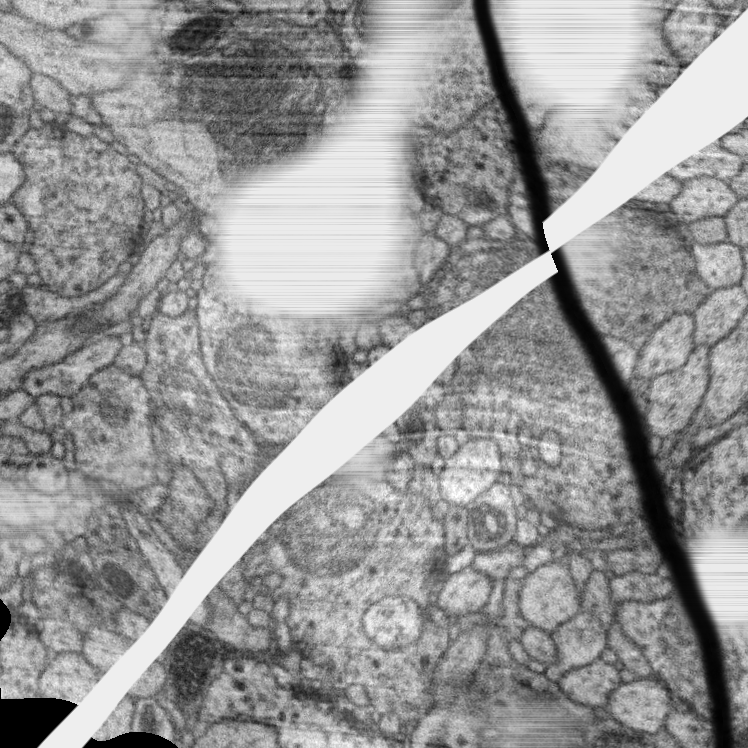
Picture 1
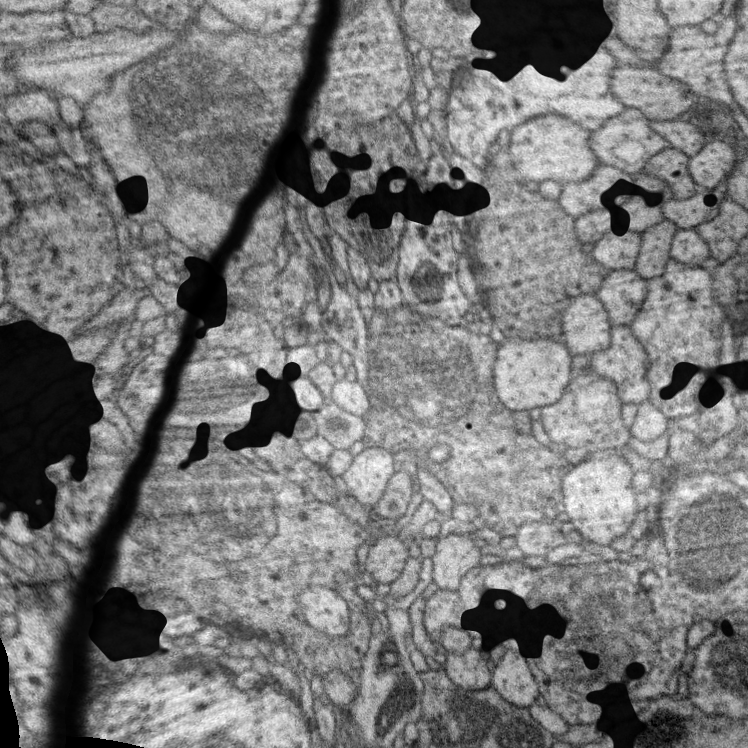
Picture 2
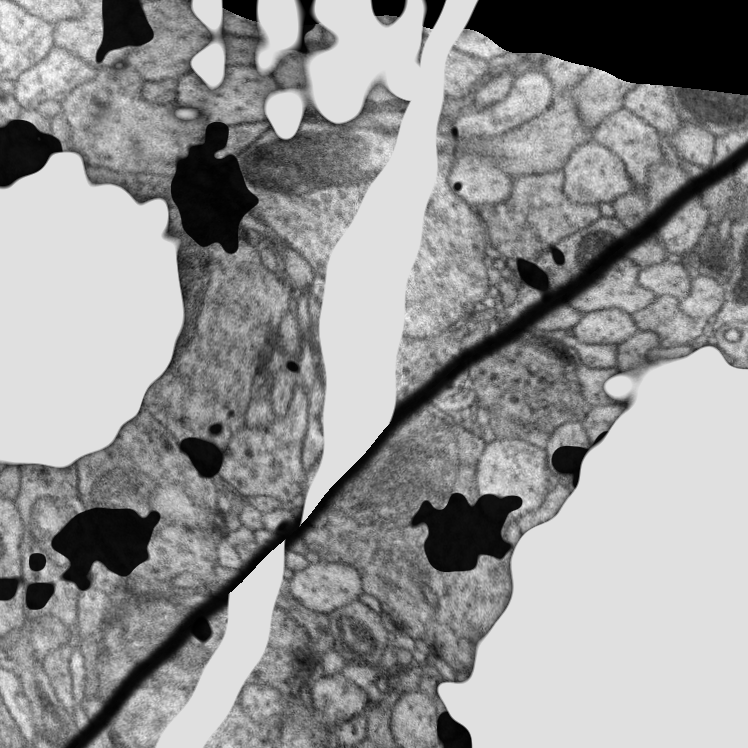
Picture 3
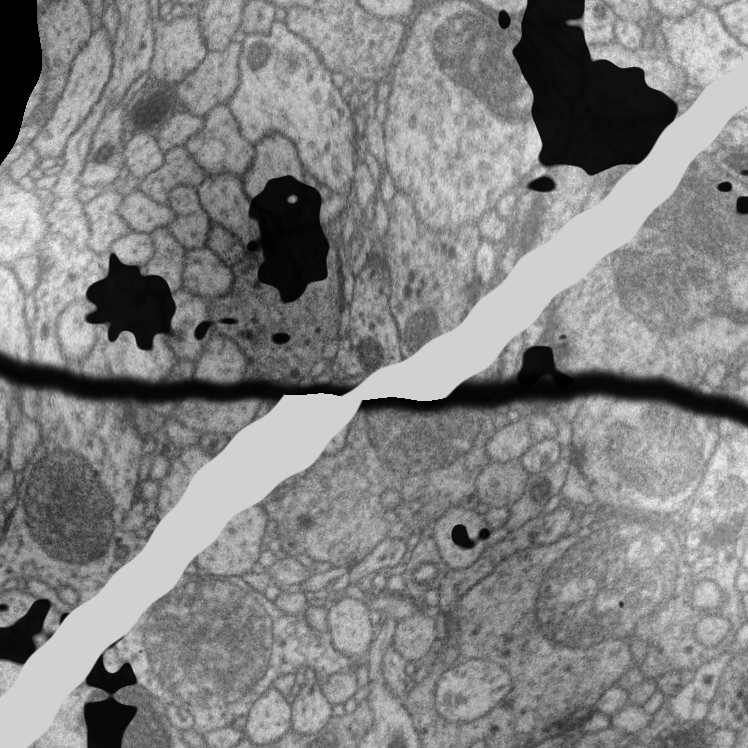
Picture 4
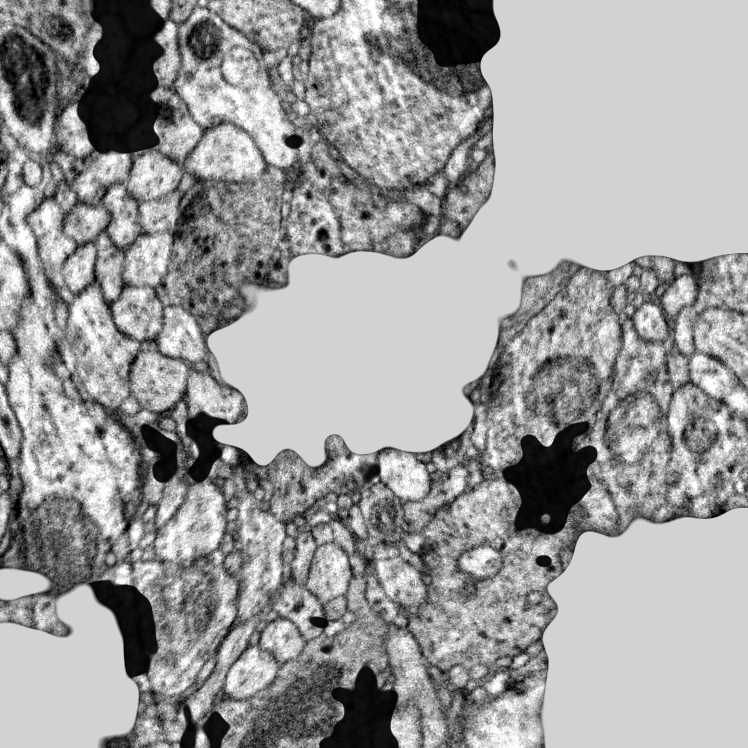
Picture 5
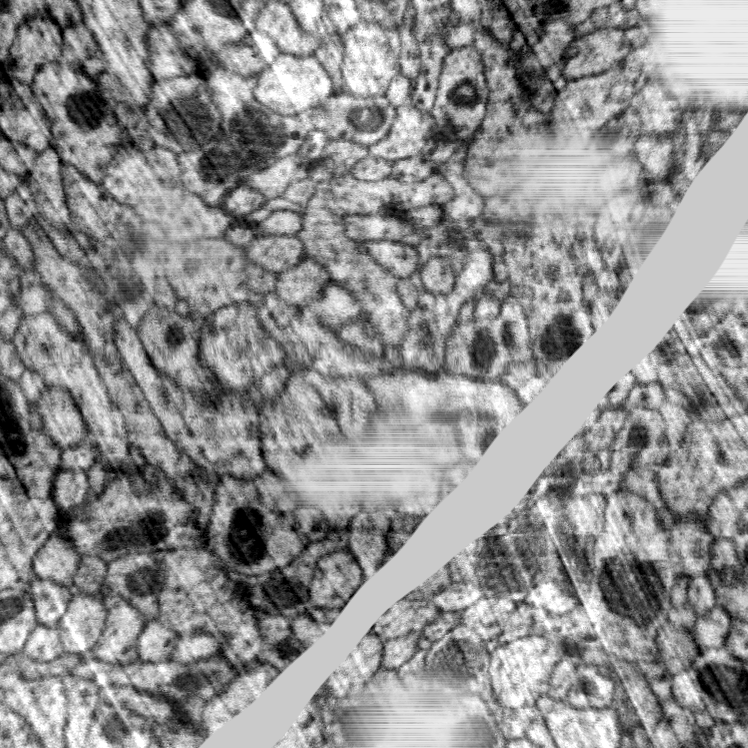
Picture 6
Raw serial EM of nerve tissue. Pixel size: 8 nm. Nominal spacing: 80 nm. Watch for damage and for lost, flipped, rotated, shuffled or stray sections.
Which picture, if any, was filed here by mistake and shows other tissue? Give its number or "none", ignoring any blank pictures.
6

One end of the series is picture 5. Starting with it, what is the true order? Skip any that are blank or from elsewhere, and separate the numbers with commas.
5, 3, 1, 4, 2

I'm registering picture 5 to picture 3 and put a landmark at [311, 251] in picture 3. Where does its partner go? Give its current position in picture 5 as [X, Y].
[424, 154]

